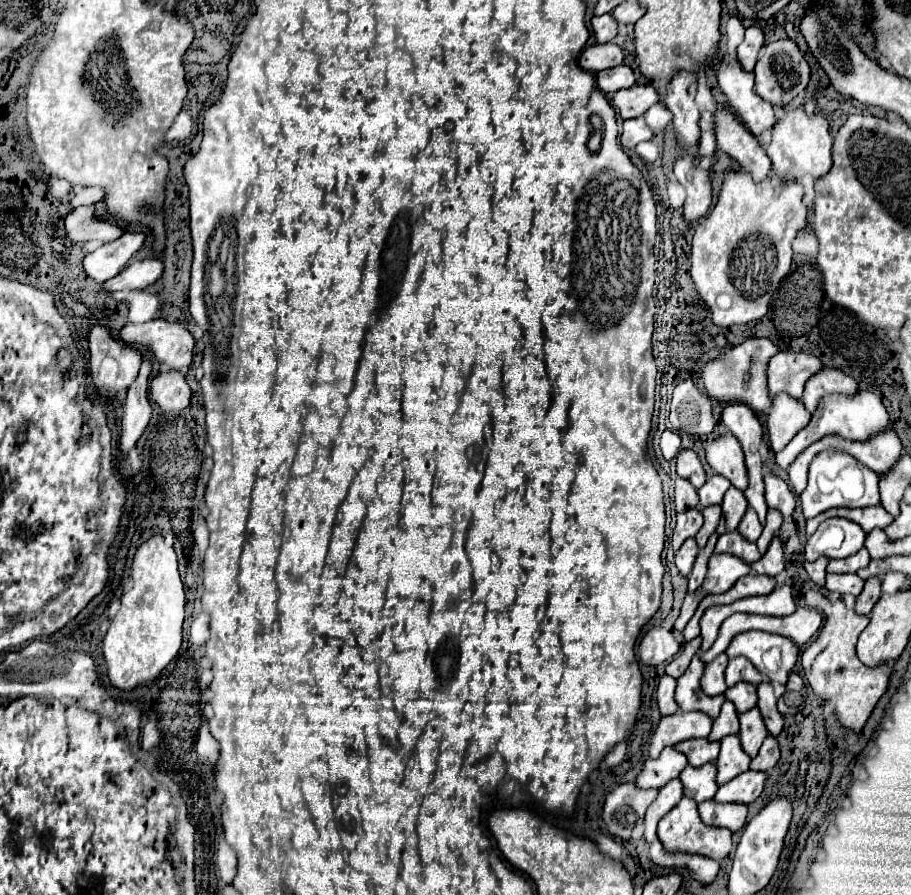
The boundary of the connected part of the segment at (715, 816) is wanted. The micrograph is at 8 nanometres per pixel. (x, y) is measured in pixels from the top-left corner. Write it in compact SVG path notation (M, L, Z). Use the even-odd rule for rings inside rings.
M714 799L698 805L700 819L710 827L726 827L730 831L738 831L746 823L748 807L740 803L716 803Z

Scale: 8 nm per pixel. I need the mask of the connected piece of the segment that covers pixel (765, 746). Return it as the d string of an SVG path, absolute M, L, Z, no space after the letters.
M768 735L766 739L764 739L764 743L762 743L762 747L760 747L760 751L758 751L758 755L750 761L750 769L752 771L768 771L768 769L772 769L776 763L778 763L778 759L780 759L780 749L778 749L778 741L776 741L776 737L772 737L772 735Z

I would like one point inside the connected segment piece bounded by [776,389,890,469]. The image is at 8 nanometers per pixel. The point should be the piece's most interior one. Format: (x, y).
(856, 416)

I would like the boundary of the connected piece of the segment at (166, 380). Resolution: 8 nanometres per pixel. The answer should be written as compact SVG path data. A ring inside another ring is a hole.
M168 371L152 379L150 395L164 413L176 413L190 405L192 391L180 371Z

